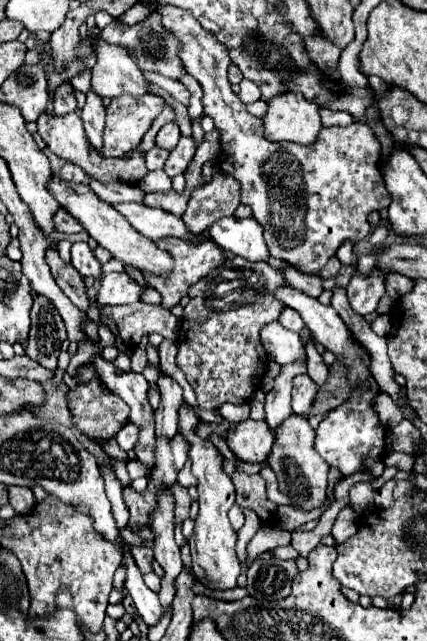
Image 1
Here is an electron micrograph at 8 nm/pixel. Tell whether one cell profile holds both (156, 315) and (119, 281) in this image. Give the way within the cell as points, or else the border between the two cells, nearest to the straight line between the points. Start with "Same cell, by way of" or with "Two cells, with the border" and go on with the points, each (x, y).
Two cells, with the border (97, 301), (98, 304), (104, 306), (117, 306), (141, 302)

